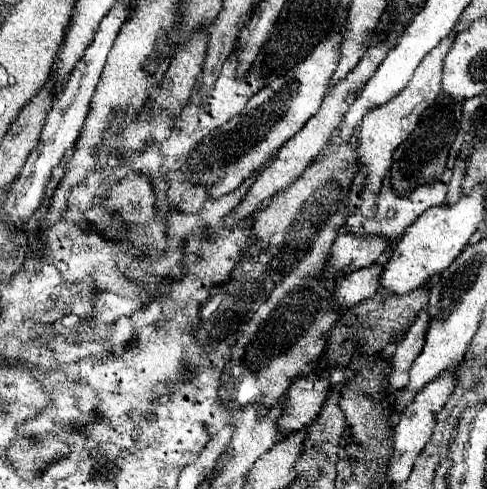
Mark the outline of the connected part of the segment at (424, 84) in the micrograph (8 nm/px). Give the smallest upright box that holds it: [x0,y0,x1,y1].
[356,31,456,217]

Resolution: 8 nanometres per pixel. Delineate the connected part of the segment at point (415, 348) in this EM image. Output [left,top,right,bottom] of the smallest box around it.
[390,309,430,395]

